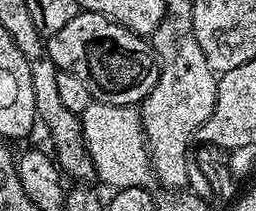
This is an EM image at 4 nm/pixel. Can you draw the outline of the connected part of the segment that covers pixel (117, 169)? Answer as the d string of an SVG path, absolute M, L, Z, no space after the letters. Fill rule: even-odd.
M94 101L80 115L83 139L94 161L97 180L117 191L128 187L146 187L155 180L150 168L146 137L142 134L142 114L133 105L106 105Z

